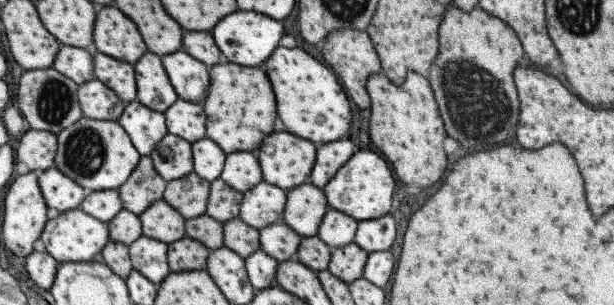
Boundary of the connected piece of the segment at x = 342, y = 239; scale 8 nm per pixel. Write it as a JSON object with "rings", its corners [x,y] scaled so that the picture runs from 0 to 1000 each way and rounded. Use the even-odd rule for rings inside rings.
{"rings":[[[534,692],[521,725],[515,774],[537,813],[557,810],[575,793],[581,731],[583,721],[562,698]]]}

